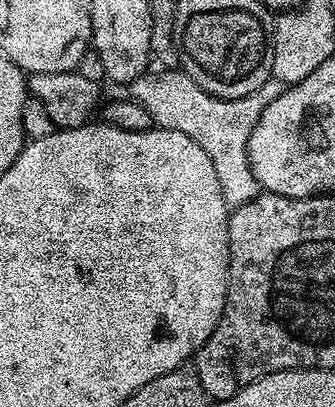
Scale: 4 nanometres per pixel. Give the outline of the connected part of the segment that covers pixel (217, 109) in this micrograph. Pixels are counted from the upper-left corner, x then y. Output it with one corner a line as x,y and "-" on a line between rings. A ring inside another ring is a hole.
150,69
145,74
133,79
127,85
128,98
138,103
150,114
152,122
163,129
171,129
175,133
184,133
191,137
211,157
211,165
215,165
215,174
219,176
219,189
223,189
223,201
230,209
239,205
247,205
259,194
259,184
255,173
249,164
249,138
267,105
275,101
285,92
286,84
280,83
278,79
270,77
255,89
255,93
247,93
247,97
235,97
234,99
220,99
211,93
207,93
197,84
191,76
180,69

